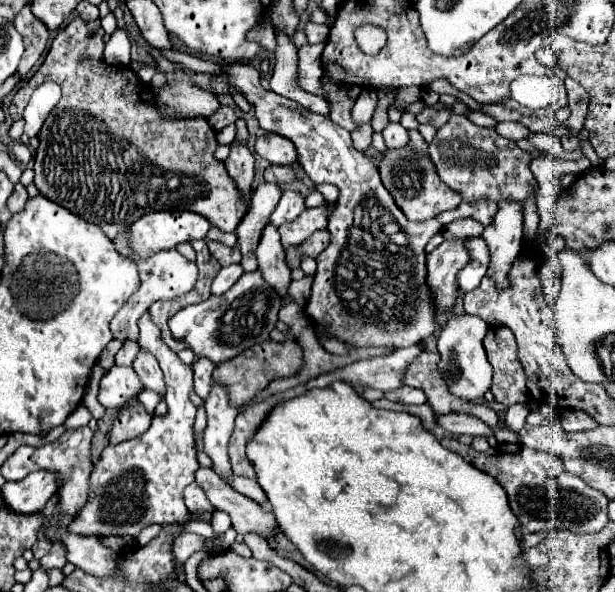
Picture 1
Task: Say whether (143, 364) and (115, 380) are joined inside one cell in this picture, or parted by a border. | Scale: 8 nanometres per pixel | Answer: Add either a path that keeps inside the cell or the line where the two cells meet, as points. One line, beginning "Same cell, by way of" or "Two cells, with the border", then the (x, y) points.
Two cells, with the border (132, 367), (134, 368), (134, 371), (136, 371), (136, 373), (138, 374), (139, 380), (145, 385), (145, 389)

